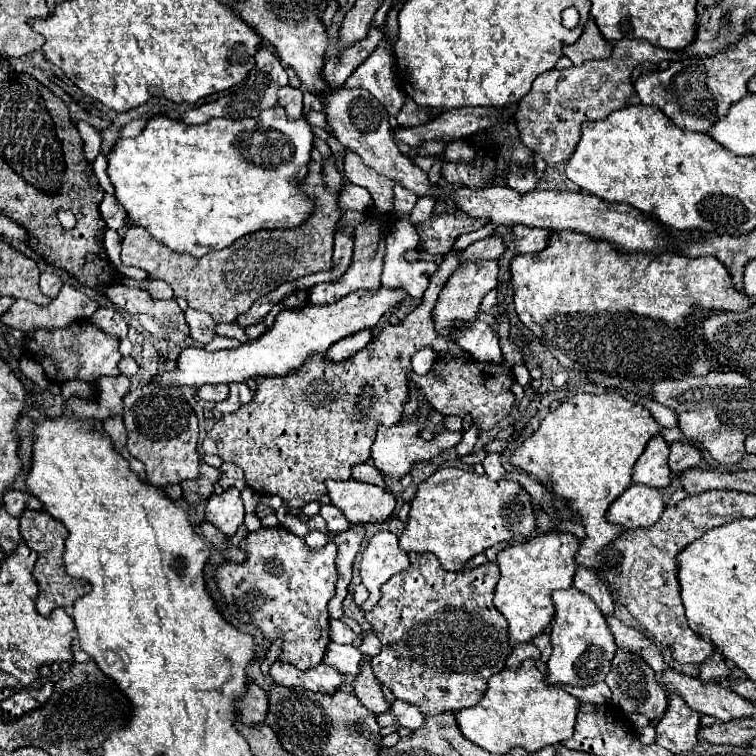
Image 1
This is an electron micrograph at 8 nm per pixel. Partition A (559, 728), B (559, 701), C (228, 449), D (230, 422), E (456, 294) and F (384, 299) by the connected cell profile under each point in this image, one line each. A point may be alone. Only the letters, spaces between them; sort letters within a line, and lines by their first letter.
A B
C D
E
F

